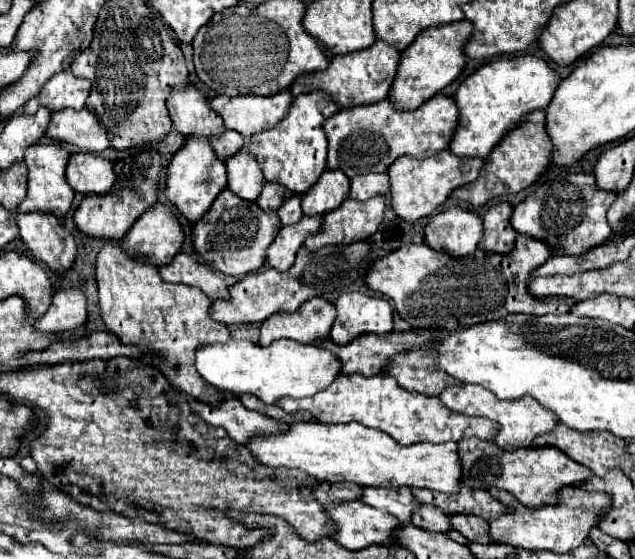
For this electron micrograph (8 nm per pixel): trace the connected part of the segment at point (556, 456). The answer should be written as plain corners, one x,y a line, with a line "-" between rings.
476,437
458,441
462,457
462,483
472,489
506,489
526,507
542,507
544,503
556,505
558,491
568,485
580,485
588,481
594,473
584,465
572,461
566,453
556,447
528,447
516,451
504,451
492,441
482,441

